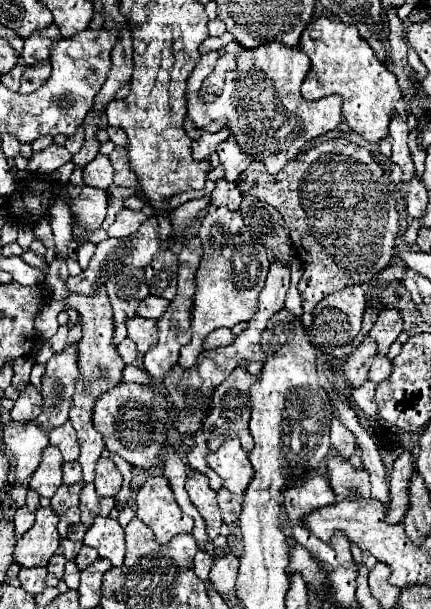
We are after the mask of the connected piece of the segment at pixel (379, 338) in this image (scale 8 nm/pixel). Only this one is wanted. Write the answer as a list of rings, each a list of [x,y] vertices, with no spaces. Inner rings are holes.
[[[382,310],[368,336],[376,340],[378,354],[384,356],[400,332],[402,332],[402,318],[400,318],[398,310]]]

